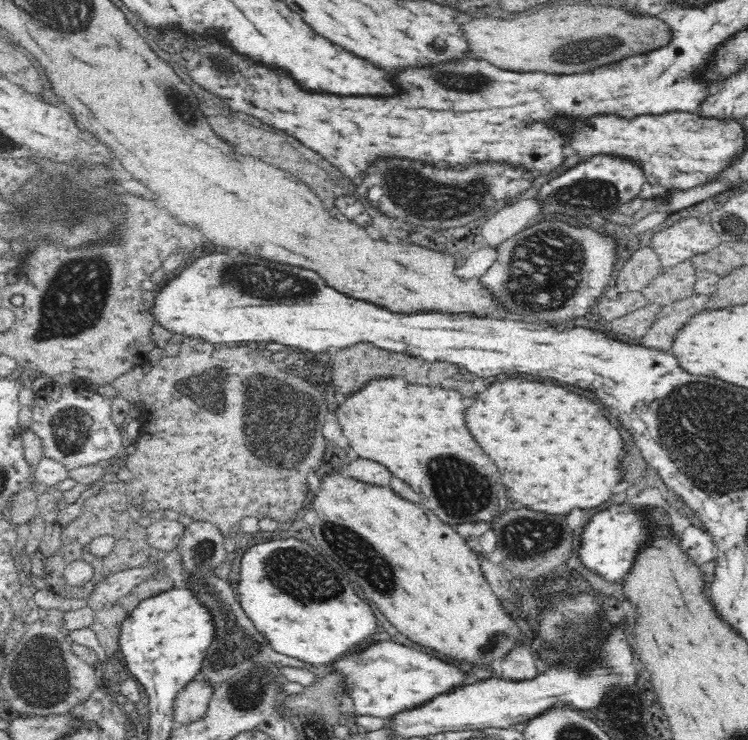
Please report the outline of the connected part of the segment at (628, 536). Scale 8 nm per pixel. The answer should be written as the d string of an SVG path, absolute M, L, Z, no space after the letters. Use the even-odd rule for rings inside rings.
M612 506L610 510L602 510L590 518L580 534L578 558L584 568L596 572L598 576L610 581L620 581L628 572L632 560L639 550L638 544L646 540L646 525L638 519L636 511L626 510L624 506Z

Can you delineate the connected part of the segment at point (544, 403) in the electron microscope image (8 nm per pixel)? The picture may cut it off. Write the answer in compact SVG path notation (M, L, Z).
M530 380L494 382L478 392L472 406L464 410L464 422L470 436L496 462L500 480L512 500L534 512L568 514L574 508L594 508L606 502L620 482L616 460L620 458L622 438L618 430L604 418L596 402L554 384L540 384Z

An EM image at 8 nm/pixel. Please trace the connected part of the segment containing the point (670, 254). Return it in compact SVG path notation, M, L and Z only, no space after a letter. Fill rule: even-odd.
M687 217L655 232L648 243L659 256L661 266L667 269L718 246L721 241L716 233L707 219Z

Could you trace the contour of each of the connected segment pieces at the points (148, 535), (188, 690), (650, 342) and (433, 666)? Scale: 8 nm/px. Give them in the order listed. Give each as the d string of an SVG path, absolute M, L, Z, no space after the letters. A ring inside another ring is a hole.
M154 520L144 528L144 541L164 554L179 546L184 531L185 526L177 520Z
M192 680L176 695L175 720L188 724L202 718L208 710L216 684L208 680Z
M697 292L677 303L664 306L654 324L648 329L648 334L640 339L641 344L670 351L670 344L674 341L677 329L682 328L682 324L692 315L706 309L709 300L709 294Z
M378 642L360 654L338 659L336 668L352 680L352 698L356 715L378 716L393 720L406 711L413 711L437 696L462 688L470 672L436 656L414 652L396 642Z

